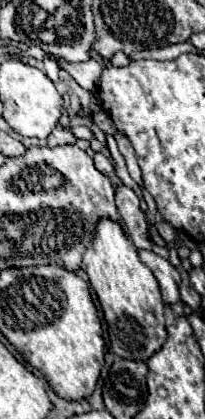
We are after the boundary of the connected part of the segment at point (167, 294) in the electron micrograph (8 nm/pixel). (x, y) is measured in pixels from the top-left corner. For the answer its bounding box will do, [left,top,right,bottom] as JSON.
[139,250,181,304]

